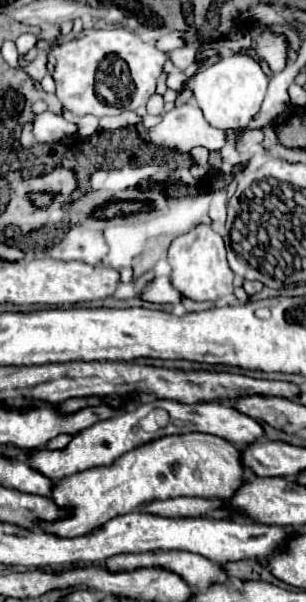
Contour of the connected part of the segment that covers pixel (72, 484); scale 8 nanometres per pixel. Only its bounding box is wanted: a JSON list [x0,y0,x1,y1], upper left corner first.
[38,433,244,537]

